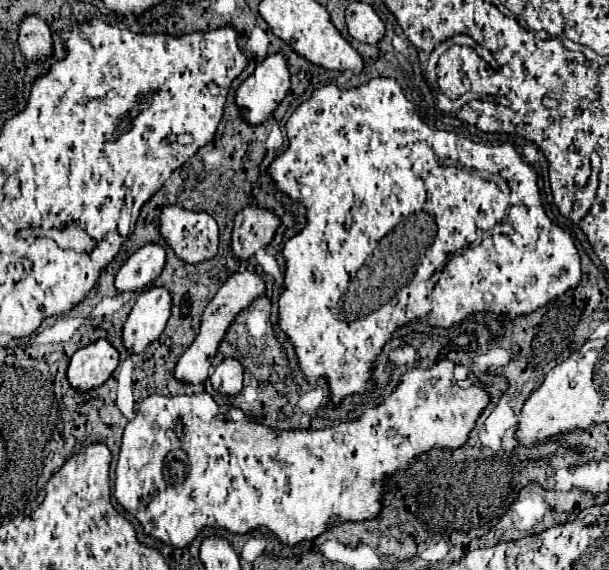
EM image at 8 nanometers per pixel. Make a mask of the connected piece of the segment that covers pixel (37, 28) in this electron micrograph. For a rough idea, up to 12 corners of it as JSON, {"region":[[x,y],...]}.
{"region":[[27,17],[19,47],[27,61],[53,55],[49,25]]}

